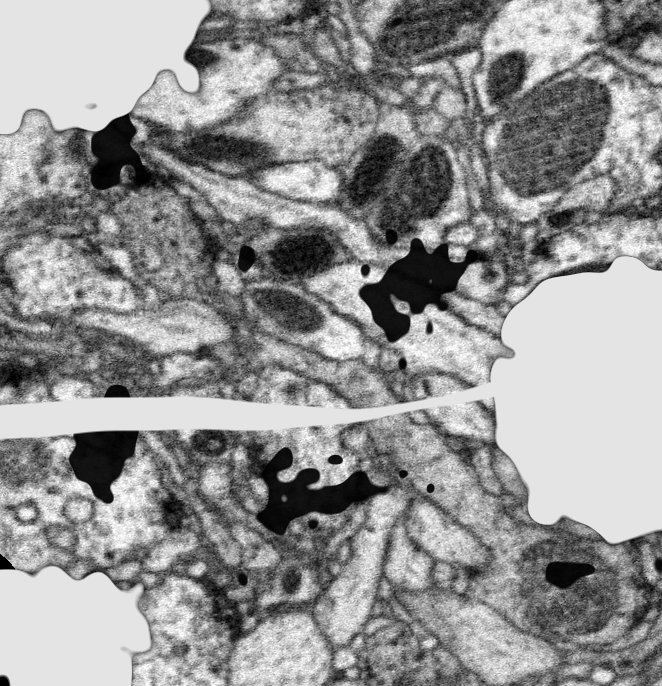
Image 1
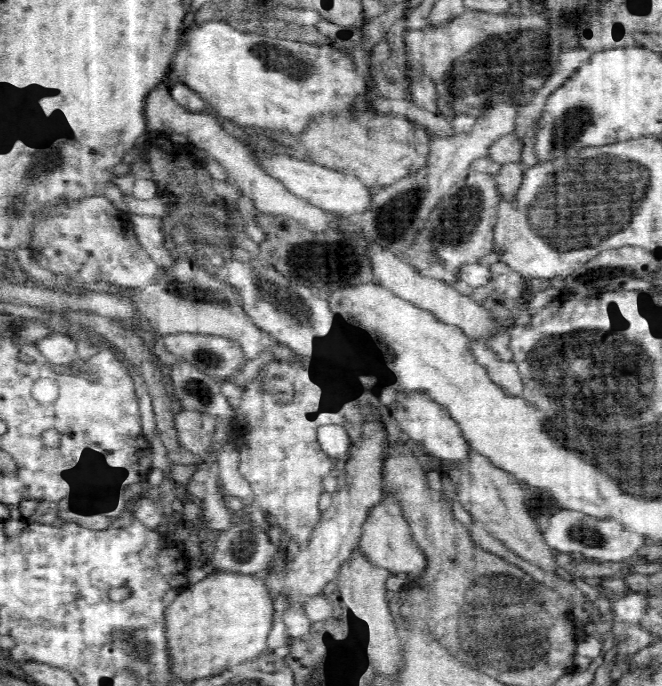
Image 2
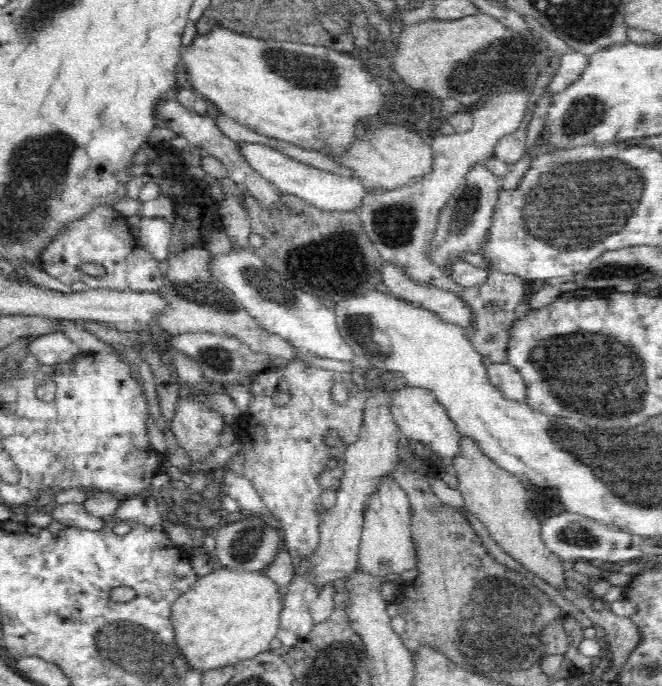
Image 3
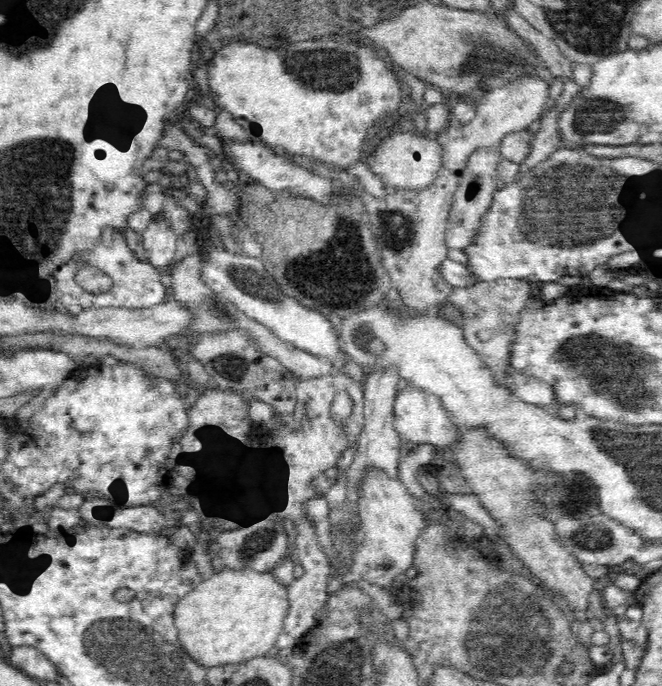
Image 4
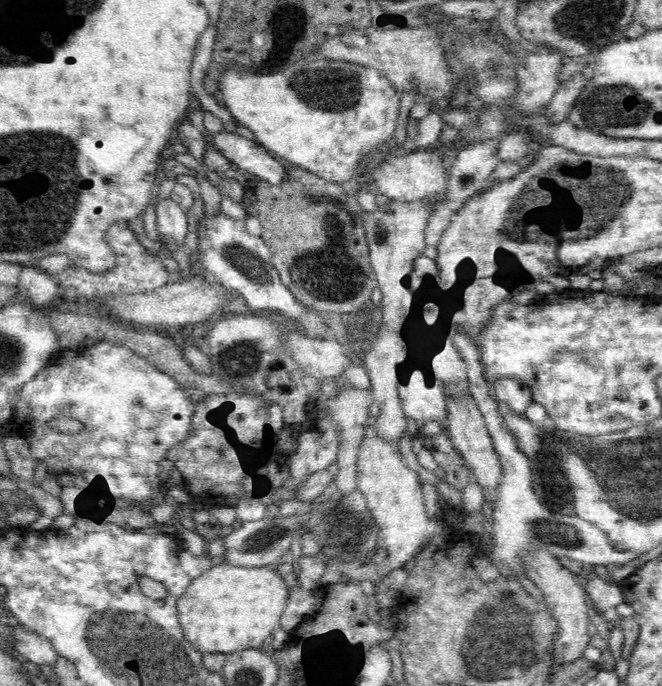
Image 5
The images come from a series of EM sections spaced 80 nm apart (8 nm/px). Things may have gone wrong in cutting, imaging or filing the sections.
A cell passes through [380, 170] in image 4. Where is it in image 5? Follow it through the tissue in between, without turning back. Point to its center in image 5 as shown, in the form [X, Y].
[420, 176]

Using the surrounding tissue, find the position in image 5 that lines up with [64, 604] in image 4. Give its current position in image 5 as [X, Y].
[69, 596]

